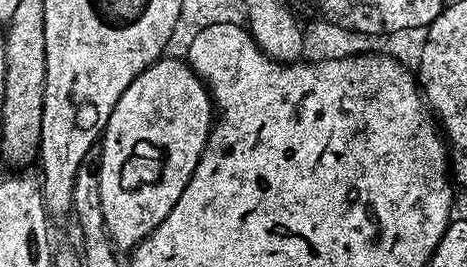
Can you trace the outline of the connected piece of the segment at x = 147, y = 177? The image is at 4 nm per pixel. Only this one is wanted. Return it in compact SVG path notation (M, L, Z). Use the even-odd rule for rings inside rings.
M163 56L140 72L124 96L116 100L112 116L100 139L102 162L97 163L100 176L100 204L104 204L104 220L110 233L110 241L119 251L133 251L158 225L180 200L200 156L206 151L212 125L212 99L202 79L190 69L185 61Z

